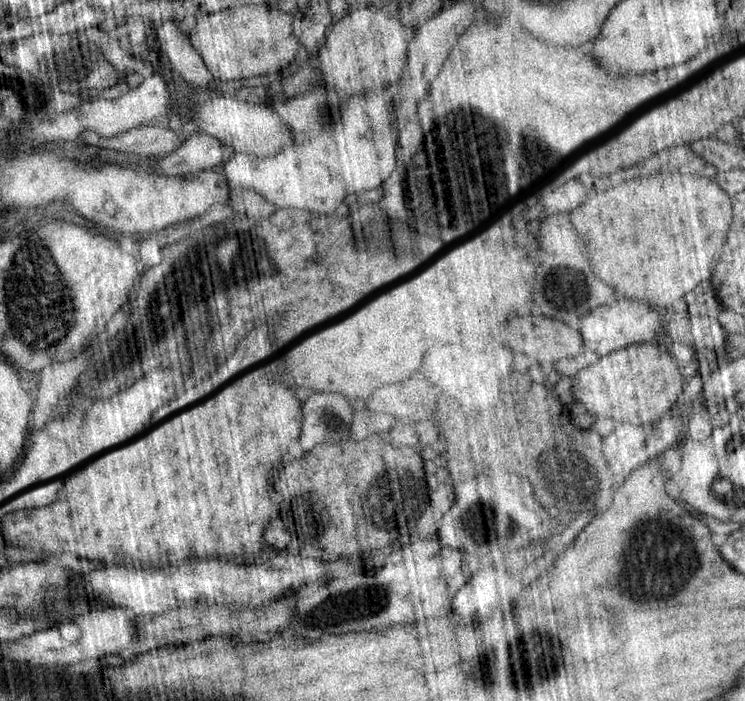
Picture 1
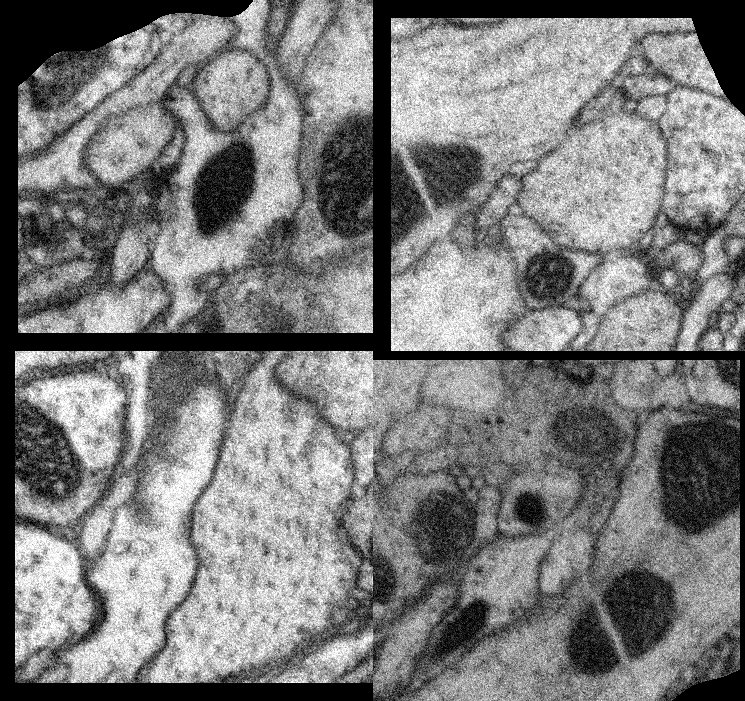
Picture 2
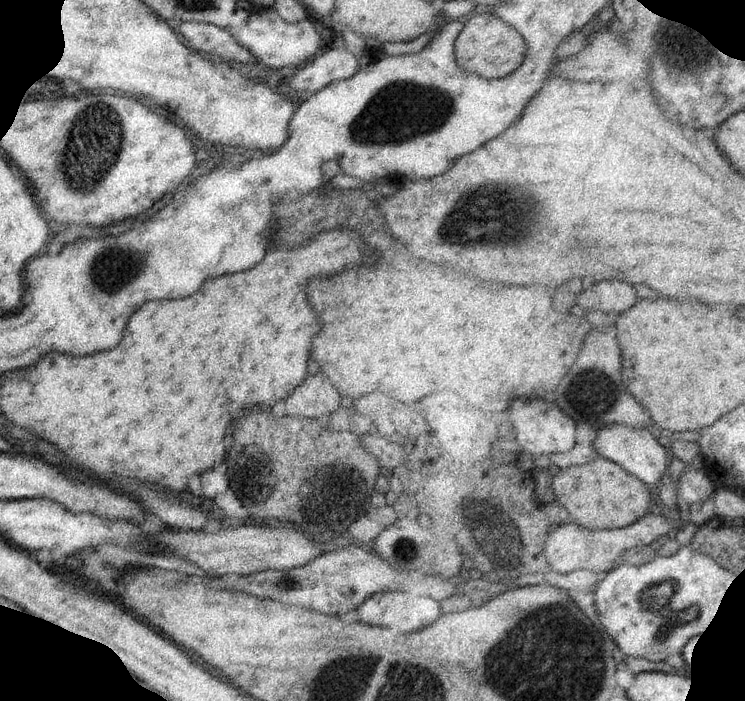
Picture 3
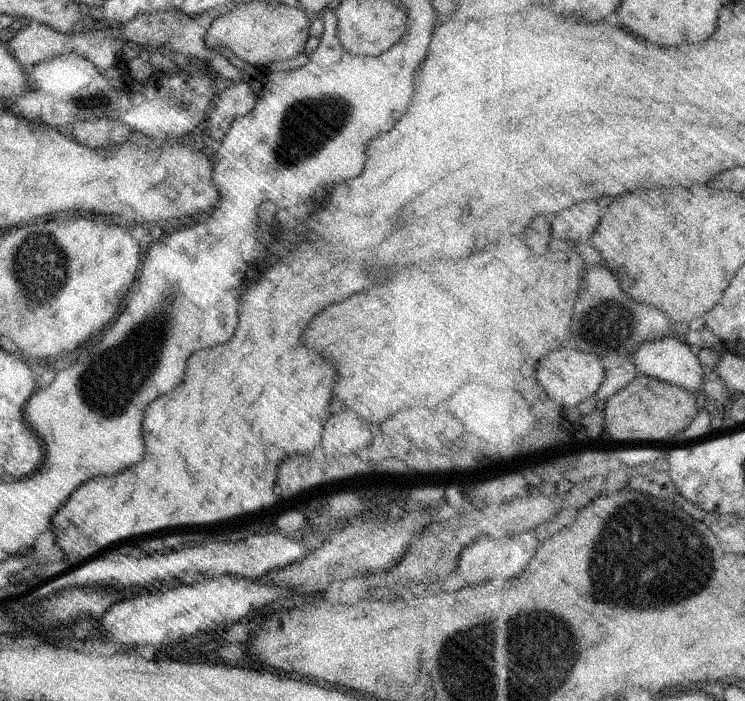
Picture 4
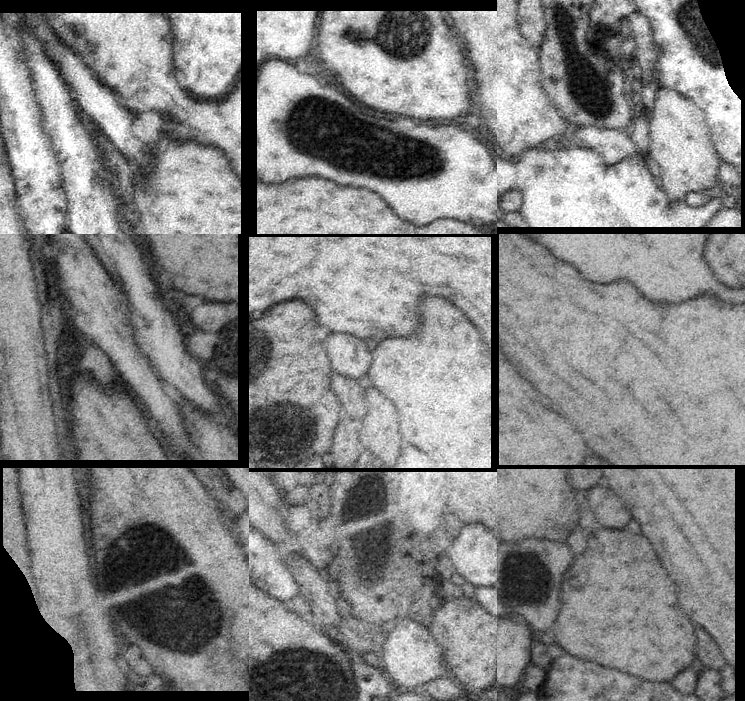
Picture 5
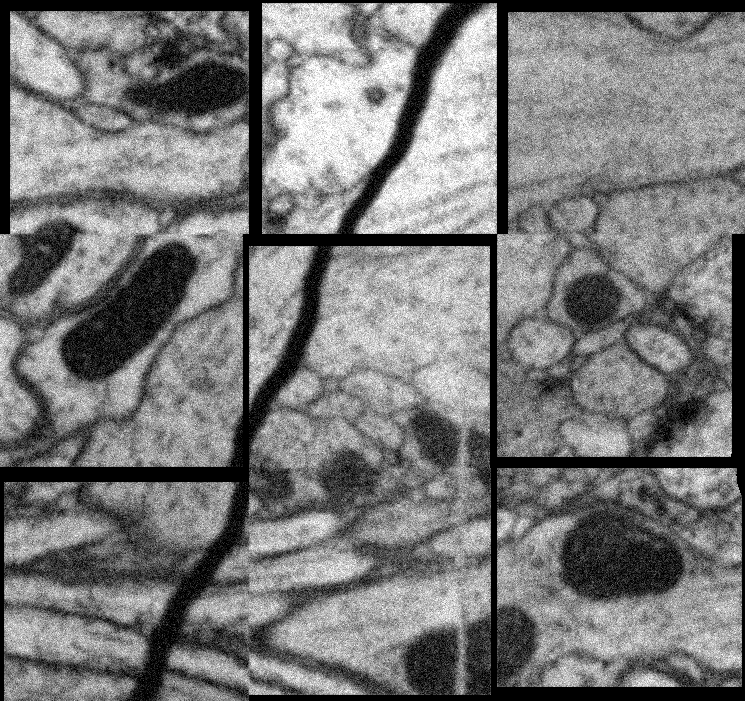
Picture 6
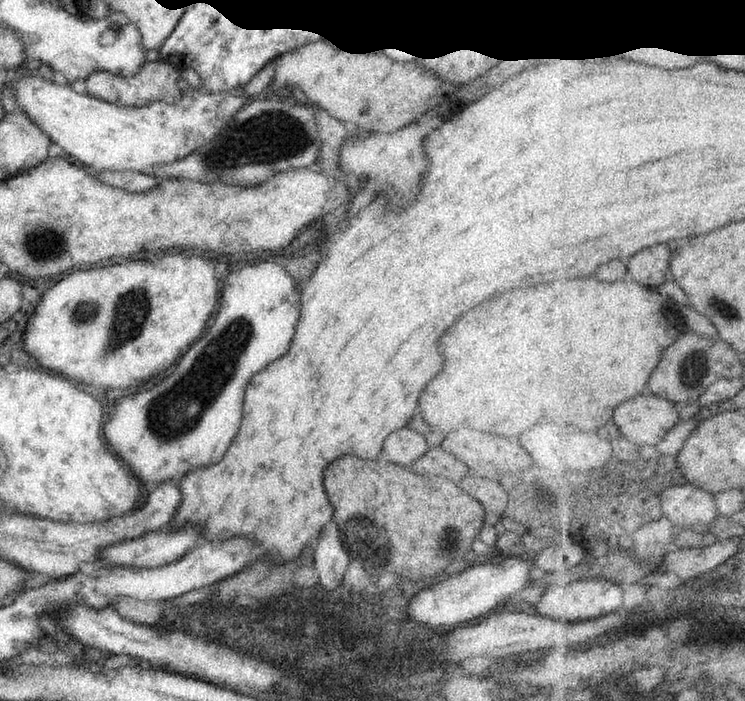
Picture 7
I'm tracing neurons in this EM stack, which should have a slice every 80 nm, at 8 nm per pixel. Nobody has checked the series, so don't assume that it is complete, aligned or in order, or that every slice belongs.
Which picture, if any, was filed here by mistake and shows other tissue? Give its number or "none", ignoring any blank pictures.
none

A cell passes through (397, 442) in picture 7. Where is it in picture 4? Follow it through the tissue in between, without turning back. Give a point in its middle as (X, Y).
(346, 434)

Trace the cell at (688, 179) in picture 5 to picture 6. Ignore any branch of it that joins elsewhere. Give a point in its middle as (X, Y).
(314, 23)

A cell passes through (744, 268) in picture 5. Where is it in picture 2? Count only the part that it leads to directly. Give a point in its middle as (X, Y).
(231, 86)

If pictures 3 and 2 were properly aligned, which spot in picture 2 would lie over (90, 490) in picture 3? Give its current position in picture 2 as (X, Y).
(291, 674)

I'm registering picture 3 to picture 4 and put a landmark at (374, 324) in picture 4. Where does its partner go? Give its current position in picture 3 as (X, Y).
(386, 309)

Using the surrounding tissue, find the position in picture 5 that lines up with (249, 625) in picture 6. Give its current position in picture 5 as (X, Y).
(95, 388)

